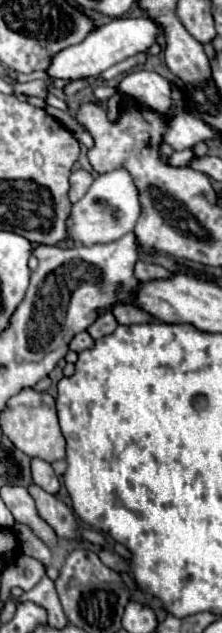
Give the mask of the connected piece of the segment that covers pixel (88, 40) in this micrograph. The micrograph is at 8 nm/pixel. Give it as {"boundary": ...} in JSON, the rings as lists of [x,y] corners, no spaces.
{"boundary":[[[149,17],[113,19],[107,25],[91,31],[81,43],[61,49],[57,55],[53,55],[45,73],[53,79],[65,79],[65,81],[75,81],[75,79],[97,75],[127,57],[133,57],[137,53],[145,53],[155,43],[157,33],[159,33],[159,27]]]}

